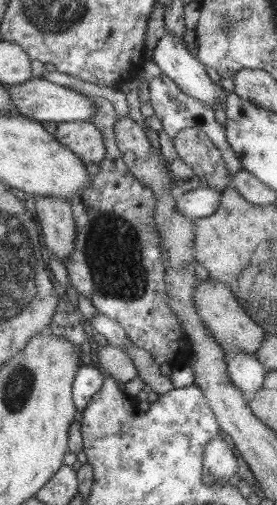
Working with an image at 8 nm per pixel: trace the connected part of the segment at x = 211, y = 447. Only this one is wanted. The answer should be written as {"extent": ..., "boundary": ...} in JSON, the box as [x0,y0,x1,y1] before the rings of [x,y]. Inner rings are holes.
{"extent":[203,437,237,479],"boundary":[[[214,437],[206,443],[203,470],[206,474],[214,474],[216,478],[227,479],[237,472],[236,456],[230,445],[222,437]]]}

